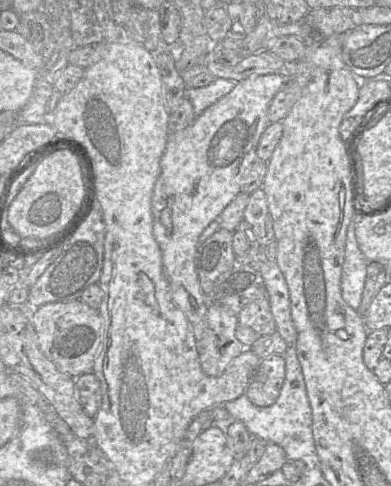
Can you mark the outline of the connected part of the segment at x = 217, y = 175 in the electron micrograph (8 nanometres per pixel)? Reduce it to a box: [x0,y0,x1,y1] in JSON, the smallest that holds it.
[152,74,286,342]

